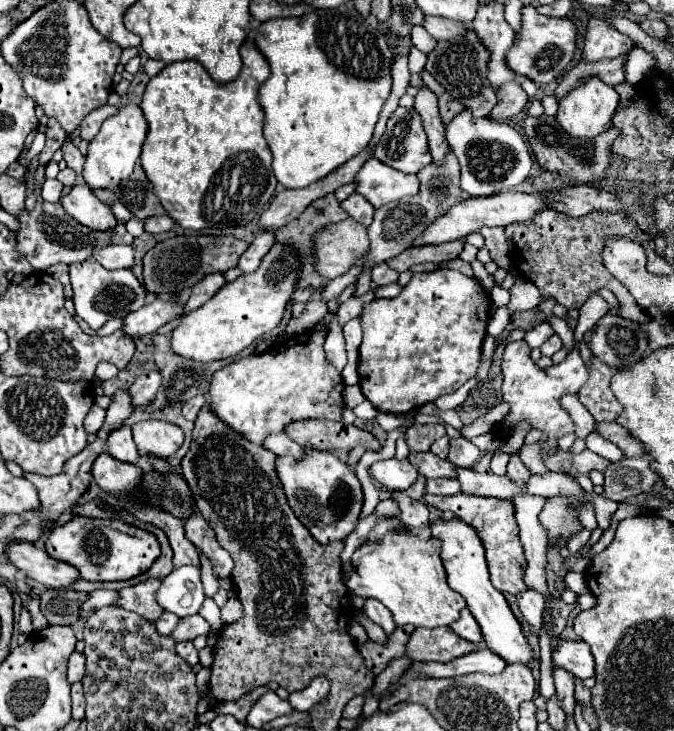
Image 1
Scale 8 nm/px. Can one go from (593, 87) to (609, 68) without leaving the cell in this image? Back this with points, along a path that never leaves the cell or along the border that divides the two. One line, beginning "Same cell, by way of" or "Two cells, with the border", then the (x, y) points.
Two cells, with the border (558, 98), (574, 89), (576, 84), (582, 83), (583, 79), (589, 75), (598, 75), (604, 82), (614, 86)

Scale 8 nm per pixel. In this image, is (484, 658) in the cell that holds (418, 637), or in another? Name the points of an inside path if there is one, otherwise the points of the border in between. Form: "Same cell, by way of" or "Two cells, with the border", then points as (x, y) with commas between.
Two cells, with the border (412, 664), (428, 662), (446, 663), (457, 659), (457, 657), (467, 655), (467, 653), (477, 651), (479, 646)

